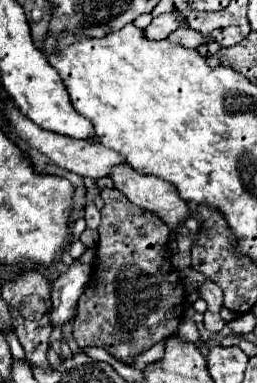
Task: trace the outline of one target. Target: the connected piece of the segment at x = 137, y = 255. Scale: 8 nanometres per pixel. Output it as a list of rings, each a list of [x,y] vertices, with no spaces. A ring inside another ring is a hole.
[[[103,189],[101,199],[105,201],[105,207],[101,209],[101,225],[97,229],[99,243],[95,249],[93,273],[85,293],[79,299],[79,315],[73,321],[73,337],[81,349],[95,345],[105,349],[119,361],[131,361],[135,355],[147,351],[157,341],[177,333],[177,325],[185,311],[185,289],[181,289],[181,277],[171,269],[171,255],[167,251],[167,225],[153,213],[133,205],[117,189]]]

